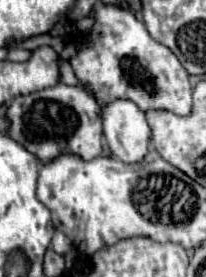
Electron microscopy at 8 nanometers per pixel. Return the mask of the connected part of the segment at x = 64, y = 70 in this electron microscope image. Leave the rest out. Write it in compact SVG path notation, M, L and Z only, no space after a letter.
M60 62L60 82L62 84L68 84L68 86L80 86L80 88L86 88L86 84L82 80L78 80L72 72L72 66L70 62Z

